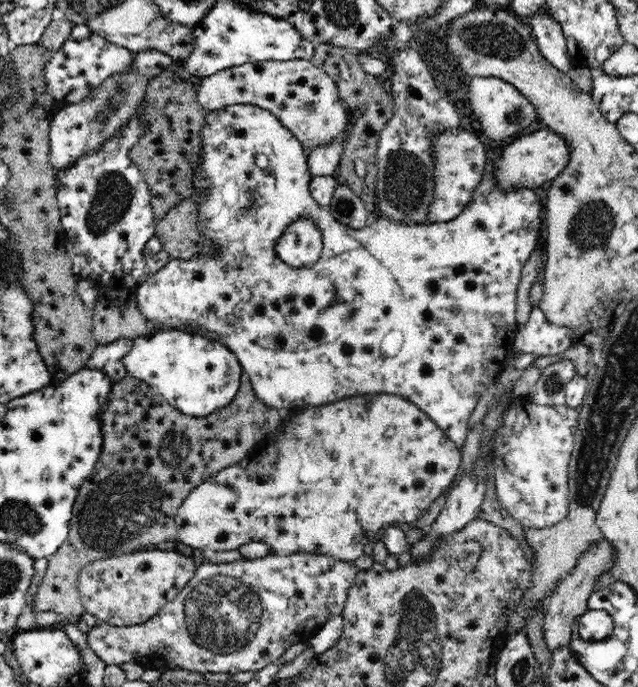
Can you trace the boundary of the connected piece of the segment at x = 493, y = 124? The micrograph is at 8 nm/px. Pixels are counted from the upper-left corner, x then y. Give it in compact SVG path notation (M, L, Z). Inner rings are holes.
M471 77L467 89L472 110L484 126L484 132L492 140L502 140L506 136L518 134L536 120L536 109L532 108L532 103L512 83L502 80L501 77Z

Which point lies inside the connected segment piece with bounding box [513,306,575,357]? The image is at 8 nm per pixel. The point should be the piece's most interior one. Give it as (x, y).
(539, 337)

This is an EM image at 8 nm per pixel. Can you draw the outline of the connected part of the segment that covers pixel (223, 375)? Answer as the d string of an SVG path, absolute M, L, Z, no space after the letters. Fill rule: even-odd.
M158 330L135 338L122 364L128 375L148 383L172 408L191 418L204 418L230 405L237 396L243 373L238 357L222 342L180 330Z

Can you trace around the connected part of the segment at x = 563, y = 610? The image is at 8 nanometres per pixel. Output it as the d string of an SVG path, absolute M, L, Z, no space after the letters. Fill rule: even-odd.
M602 537L588 545L579 554L578 560L575 561L567 576L562 578L562 582L549 596L549 603L545 608L543 618L543 635L550 651L566 645L571 640L573 624L587 611L587 600L593 594L597 580L612 573L612 568L616 564L616 547L612 543Z

